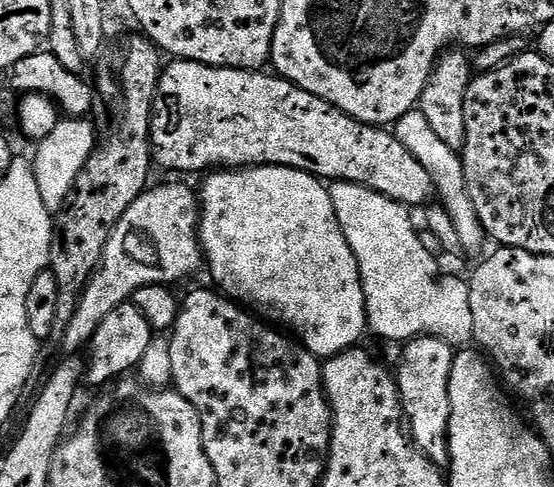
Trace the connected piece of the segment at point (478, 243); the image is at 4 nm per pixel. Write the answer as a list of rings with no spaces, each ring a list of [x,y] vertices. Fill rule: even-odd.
[[[419,111],[402,115],[402,119],[396,121],[394,132],[398,143],[402,143],[402,147],[406,147],[406,151],[410,151],[410,155],[414,155],[414,159],[418,159],[422,167],[426,167],[432,180],[435,196],[445,206],[450,207],[452,218],[458,227],[458,236],[460,236],[464,253],[470,255],[470,253],[478,252],[483,247],[484,241],[486,242],[486,234],[478,219],[478,211],[474,211],[474,203],[468,194],[461,154],[457,150],[446,147],[446,143],[438,139],[438,134],[431,129],[426,115],[422,115]]]

